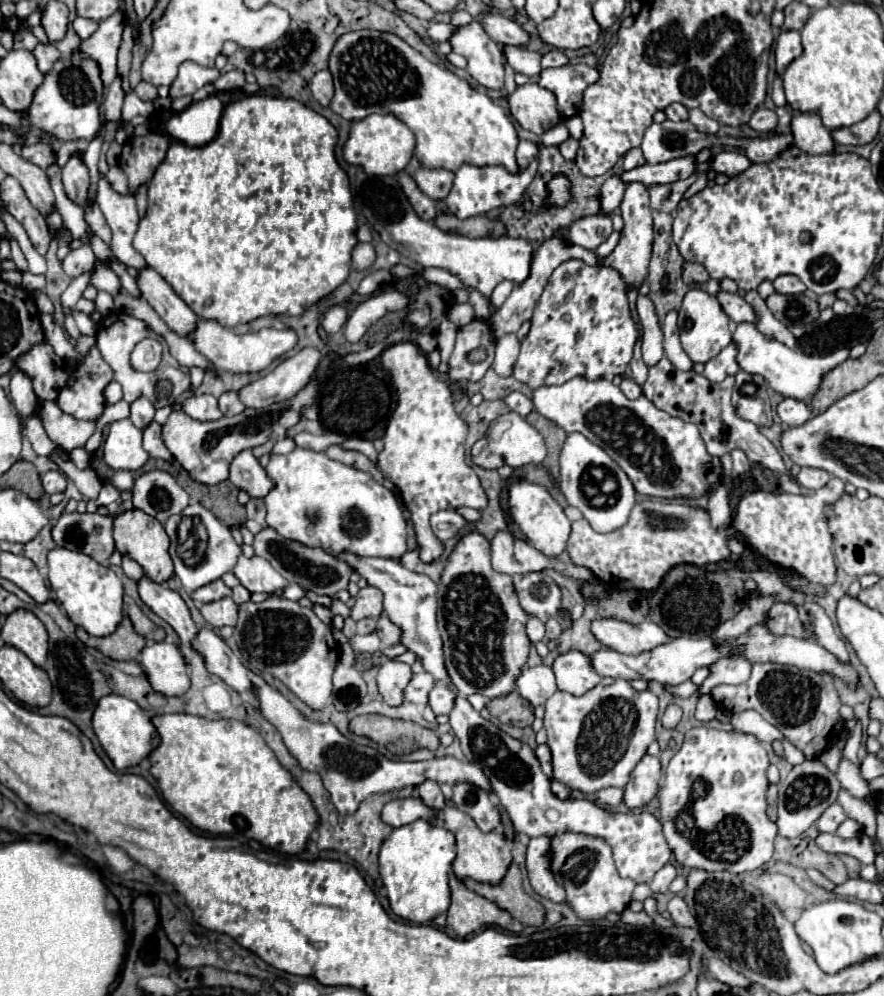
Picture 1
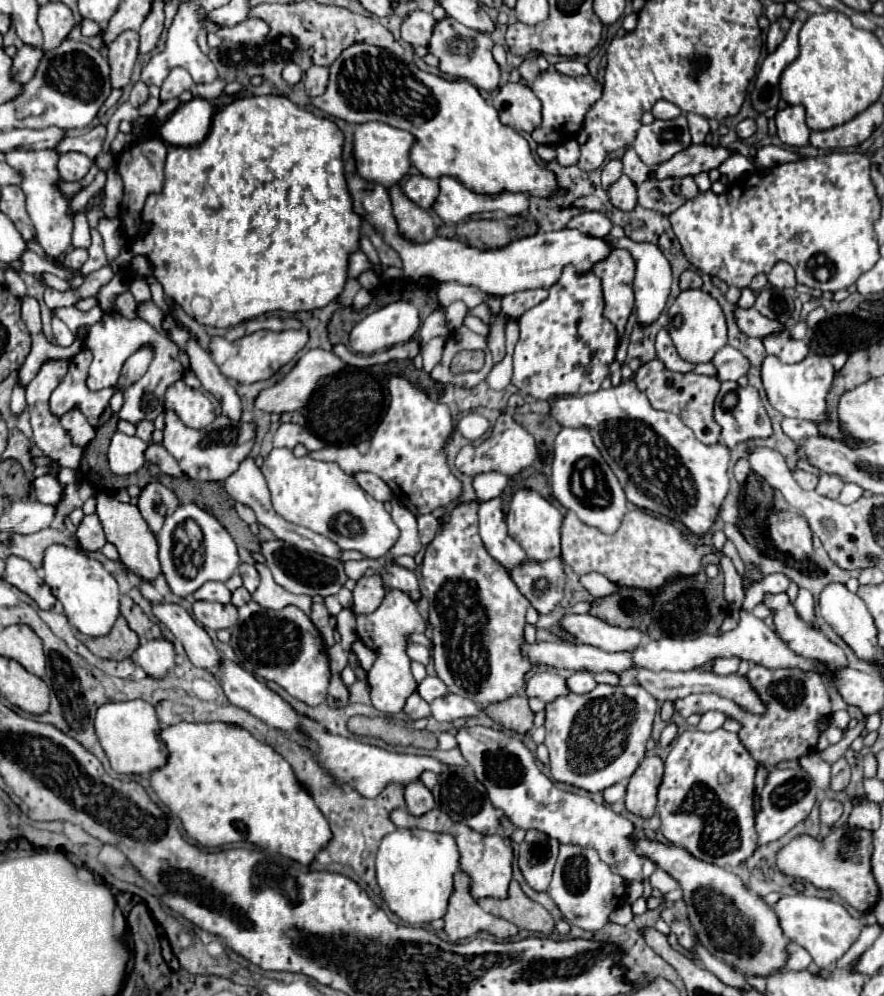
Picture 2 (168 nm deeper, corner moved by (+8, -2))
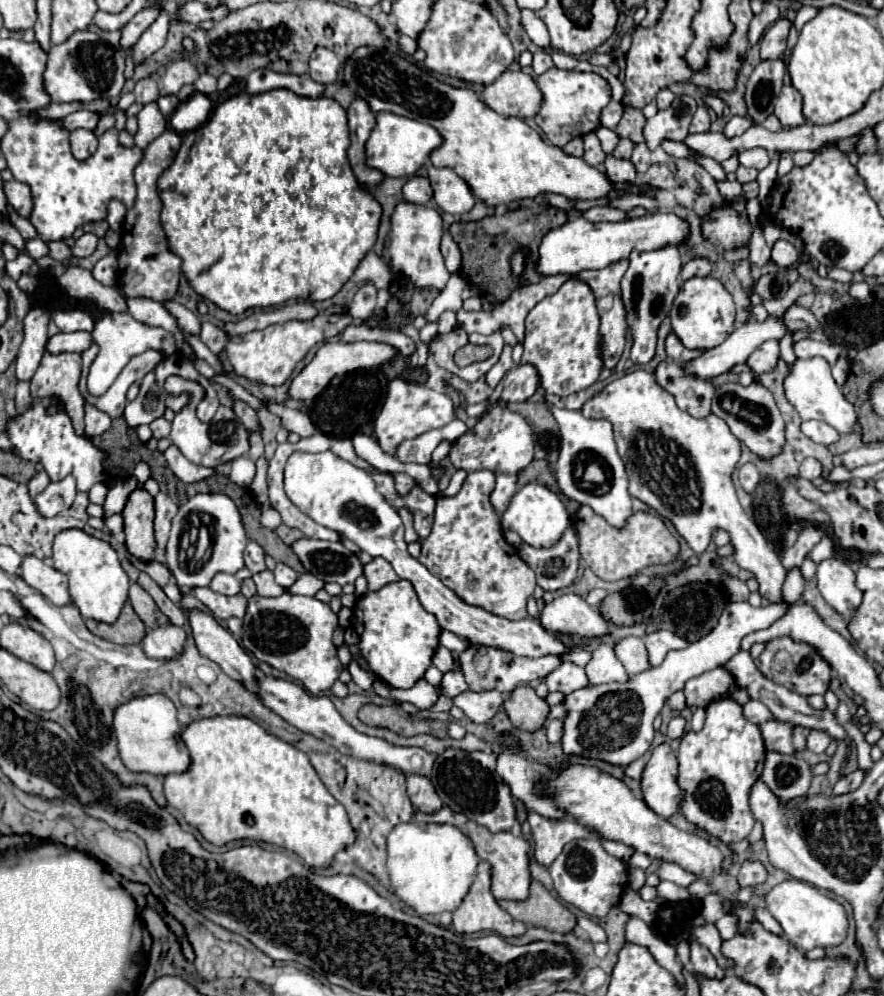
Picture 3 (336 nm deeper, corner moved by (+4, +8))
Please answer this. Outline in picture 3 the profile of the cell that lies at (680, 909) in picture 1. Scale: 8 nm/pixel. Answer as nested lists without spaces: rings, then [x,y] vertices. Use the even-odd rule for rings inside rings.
[[[691,935],[689,937],[689,947],[691,947],[691,965],[693,965],[693,973],[697,975],[705,975],[705,977],[723,977],[725,971],[719,969],[715,957],[709,953],[707,947],[699,945],[697,939]]]

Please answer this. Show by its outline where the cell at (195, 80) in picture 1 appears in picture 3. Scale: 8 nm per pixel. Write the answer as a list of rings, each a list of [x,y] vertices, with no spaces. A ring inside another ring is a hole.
[[[179,59],[179,61],[171,61],[163,73],[163,87],[167,93],[177,95],[179,89],[187,83],[195,83],[195,79],[199,77],[195,65],[189,59]]]

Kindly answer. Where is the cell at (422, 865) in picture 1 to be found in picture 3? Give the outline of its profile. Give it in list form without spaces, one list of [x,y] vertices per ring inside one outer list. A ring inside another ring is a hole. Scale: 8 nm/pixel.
[[[413,819],[393,827],[387,837],[387,871],[391,887],[417,915],[457,909],[475,879],[477,863],[479,857],[471,841],[455,825],[419,823]]]

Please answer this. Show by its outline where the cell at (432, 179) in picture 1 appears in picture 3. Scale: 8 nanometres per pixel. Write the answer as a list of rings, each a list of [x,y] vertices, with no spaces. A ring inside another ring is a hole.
[[[413,175],[413,177],[409,177],[409,181],[403,187],[403,195],[405,195],[405,201],[411,201],[417,205],[427,205],[433,197],[433,189],[431,189],[431,183],[427,177]]]

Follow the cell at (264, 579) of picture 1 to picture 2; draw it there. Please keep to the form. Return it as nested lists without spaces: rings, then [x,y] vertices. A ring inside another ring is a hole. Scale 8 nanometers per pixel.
[[[241,563],[239,569],[237,569],[237,573],[243,577],[243,587],[245,587],[249,593],[253,593],[253,591],[257,589],[257,585],[259,585],[259,573],[257,573],[257,569],[255,569],[253,565]]]

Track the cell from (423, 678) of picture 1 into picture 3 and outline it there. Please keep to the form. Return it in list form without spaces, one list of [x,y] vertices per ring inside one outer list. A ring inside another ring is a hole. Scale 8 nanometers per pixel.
[[[455,669],[455,671],[443,673],[443,679],[441,679],[441,685],[439,685],[437,691],[439,691],[439,695],[445,695],[449,699],[453,699],[455,695],[467,691],[467,683],[465,683],[461,671]]]

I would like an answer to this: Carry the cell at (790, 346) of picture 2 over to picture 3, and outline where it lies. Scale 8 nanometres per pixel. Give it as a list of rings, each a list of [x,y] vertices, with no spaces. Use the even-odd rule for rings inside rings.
[[[801,339],[793,345],[793,351],[799,359],[809,359],[809,357],[825,357],[831,365],[839,357],[839,347],[821,339]]]

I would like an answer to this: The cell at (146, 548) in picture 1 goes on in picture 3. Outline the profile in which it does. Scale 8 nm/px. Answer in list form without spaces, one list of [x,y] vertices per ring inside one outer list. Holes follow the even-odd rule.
[[[137,487],[121,511],[125,519],[125,545],[127,551],[143,563],[149,563],[155,555],[155,535],[153,535],[153,497]]]

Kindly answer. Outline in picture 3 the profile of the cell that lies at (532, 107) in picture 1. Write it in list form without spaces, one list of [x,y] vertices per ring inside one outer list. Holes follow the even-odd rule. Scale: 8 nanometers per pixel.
[[[505,71],[483,91],[483,101],[503,117],[535,117],[541,99],[539,87],[523,71]]]

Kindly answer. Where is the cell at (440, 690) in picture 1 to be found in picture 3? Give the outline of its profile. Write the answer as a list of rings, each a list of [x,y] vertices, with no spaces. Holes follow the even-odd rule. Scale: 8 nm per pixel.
[[[465,691],[453,699],[453,703],[473,721],[487,723],[497,709],[503,705],[503,695],[499,691]]]

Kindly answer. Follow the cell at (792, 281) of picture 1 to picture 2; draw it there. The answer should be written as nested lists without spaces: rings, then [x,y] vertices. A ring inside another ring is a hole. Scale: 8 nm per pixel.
[[[779,261],[779,263],[773,265],[773,269],[767,275],[767,279],[769,279],[769,283],[773,287],[785,289],[785,287],[793,285],[793,267],[789,263],[785,263],[785,261]]]

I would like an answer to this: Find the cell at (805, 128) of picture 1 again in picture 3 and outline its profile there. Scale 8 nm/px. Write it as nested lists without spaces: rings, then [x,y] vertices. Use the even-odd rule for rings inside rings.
[[[787,85],[783,87],[779,99],[777,99],[777,105],[775,105],[775,115],[777,119],[781,121],[781,125],[785,129],[793,129],[793,127],[799,127],[805,123],[805,117],[803,117],[803,99],[801,99],[801,93]]]

